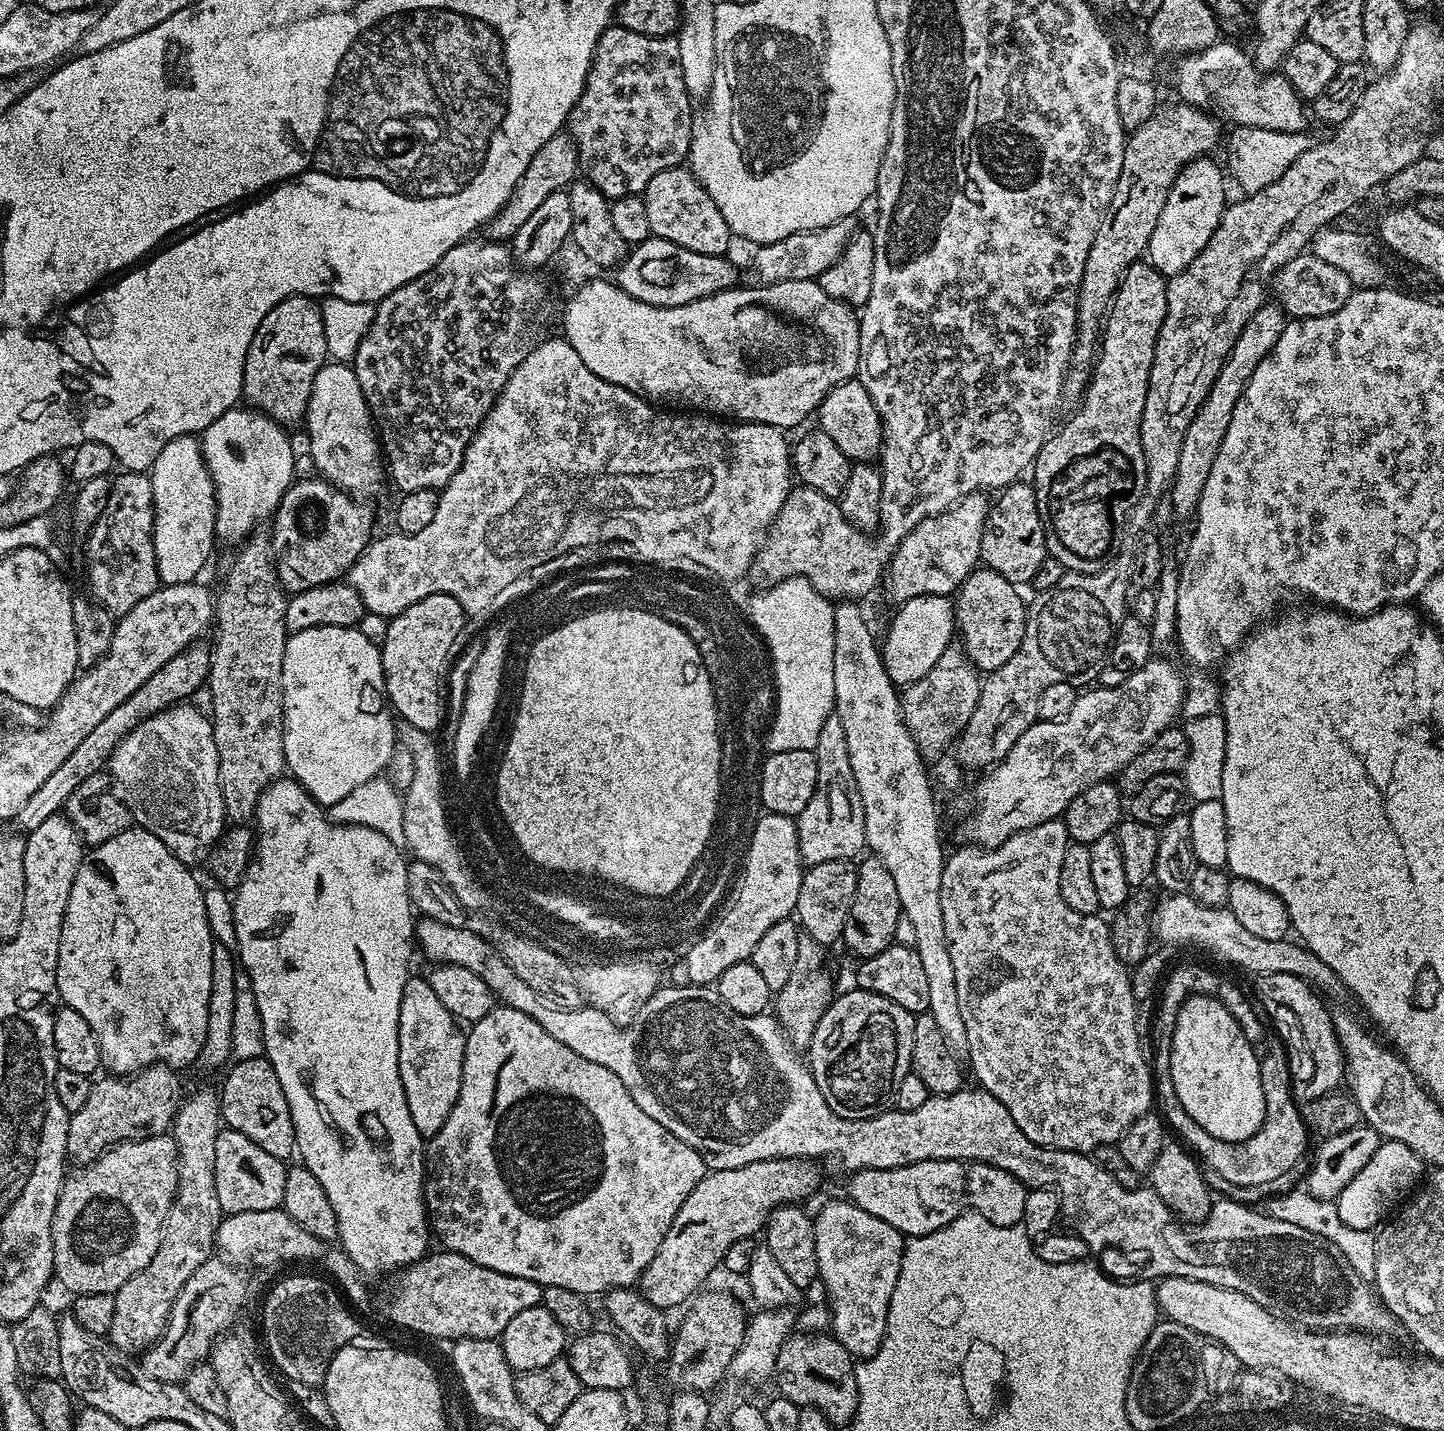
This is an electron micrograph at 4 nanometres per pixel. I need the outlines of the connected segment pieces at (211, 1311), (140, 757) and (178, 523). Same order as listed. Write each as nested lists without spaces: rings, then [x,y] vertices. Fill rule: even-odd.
[[[216,1259],[202,1262],[202,1266],[190,1274],[178,1298],[174,1298],[164,1333],[144,1349],[142,1367],[150,1378],[167,1384],[183,1381],[189,1370],[209,1359],[212,1345],[235,1325],[232,1323],[248,1296],[248,1286],[237,1267],[229,1266],[223,1259]]]
[[[192,702],[173,704],[129,730],[117,741],[108,759],[106,772],[120,799],[128,807],[129,817],[139,827],[157,836],[183,864],[196,866],[224,836],[226,817],[218,778],[218,746],[214,746],[211,719],[205,713],[203,716]]]
[[[196,436],[174,438],[150,469],[154,490],[154,554],[161,585],[191,584],[208,564],[216,539],[216,491]]]

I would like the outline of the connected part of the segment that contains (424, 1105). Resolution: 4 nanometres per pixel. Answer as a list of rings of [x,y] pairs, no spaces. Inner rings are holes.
[[[409,975],[402,990],[402,1006],[398,1018],[398,1070],[402,1074],[402,1086],[406,1090],[406,1106],[410,1106],[410,1118],[414,1118],[414,1126],[418,1126],[418,1134],[422,1137],[431,1138],[438,1134],[450,1110],[454,1110],[454,1102],[458,1102],[458,1090],[462,1090],[465,1035],[465,1029],[450,1014],[450,1010],[442,1006],[442,1001],[438,999],[438,994],[434,994],[428,979],[423,975]]]

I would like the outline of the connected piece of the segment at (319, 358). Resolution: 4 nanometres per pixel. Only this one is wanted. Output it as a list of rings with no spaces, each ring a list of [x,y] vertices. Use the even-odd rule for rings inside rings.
[[[311,296],[286,298],[262,318],[262,326],[258,326],[254,342],[250,342],[243,399],[279,424],[291,426],[299,420],[301,423],[308,410],[314,378],[328,359],[320,304]]]

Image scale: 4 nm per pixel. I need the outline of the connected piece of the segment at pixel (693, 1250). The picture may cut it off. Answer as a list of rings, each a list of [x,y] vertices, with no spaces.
[[[763,1160],[750,1162],[750,1166],[738,1166],[738,1170],[705,1171],[702,1182],[690,1190],[690,1198],[682,1202],[682,1210],[674,1218],[666,1238],[662,1238],[662,1246],[658,1246],[658,1254],[650,1258],[650,1266],[641,1274],[638,1281],[638,1291],[654,1306],[670,1310],[679,1304],[687,1305],[701,1291],[704,1279],[715,1268],[724,1263],[726,1250],[734,1246],[734,1242],[755,1237],[755,1232],[765,1227],[768,1215],[776,1208],[795,1205],[804,1202],[816,1188],[820,1180],[817,1165],[811,1160]]]

